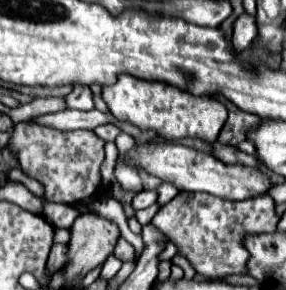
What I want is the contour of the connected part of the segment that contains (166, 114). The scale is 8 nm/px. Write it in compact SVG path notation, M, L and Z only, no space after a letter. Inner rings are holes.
M117 77L115 85L103 89L103 101L119 121L127 121L141 131L155 131L159 141L191 137L213 143L217 141L217 135L227 119L227 109L213 97L193 97L183 93L183 89L173 89L173 85L161 85L159 81L137 81L135 77Z

